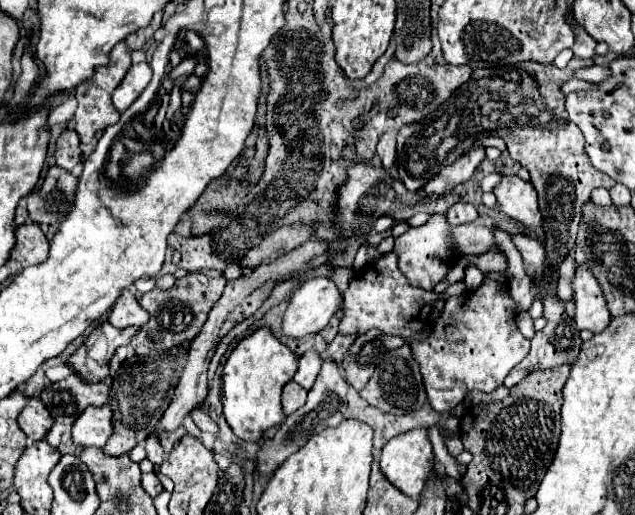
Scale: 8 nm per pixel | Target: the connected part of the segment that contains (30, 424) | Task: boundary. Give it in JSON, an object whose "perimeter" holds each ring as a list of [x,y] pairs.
{"perimeter":[[[39,397],[29,399],[29,405],[19,413],[17,421],[19,421],[19,427],[23,429],[23,433],[33,441],[41,441],[53,425],[53,417],[47,413],[47,409]]]}

